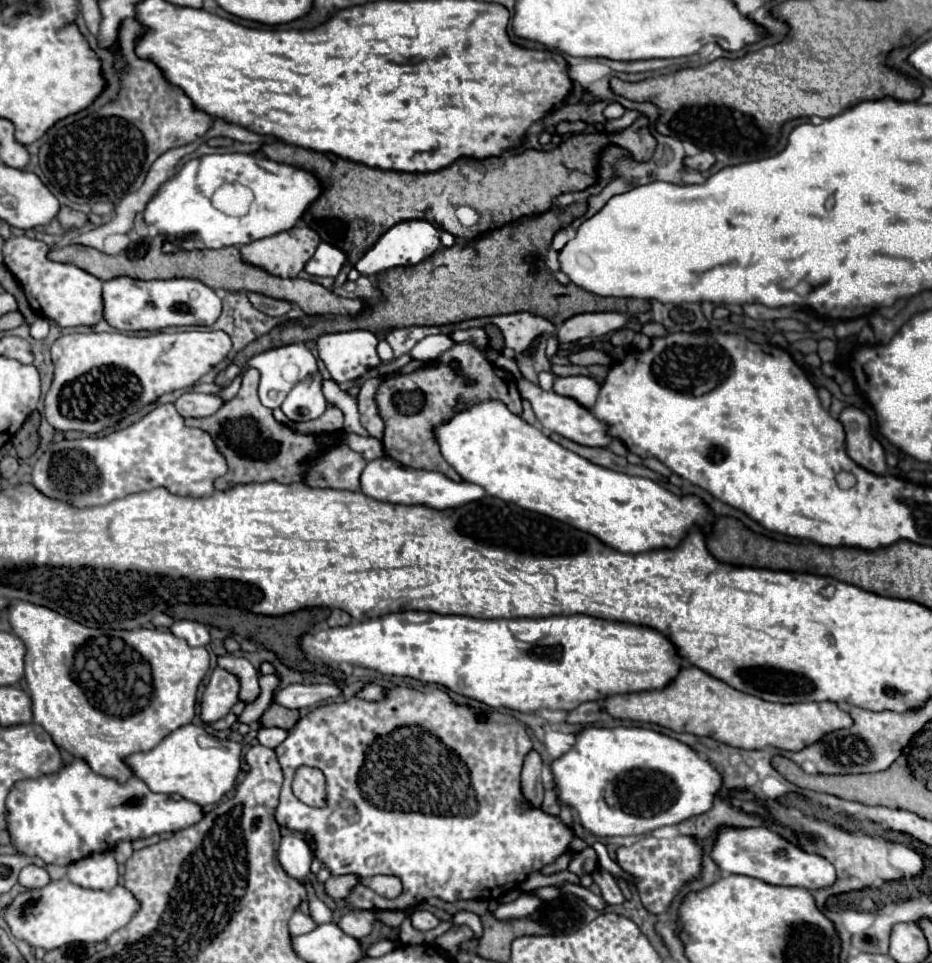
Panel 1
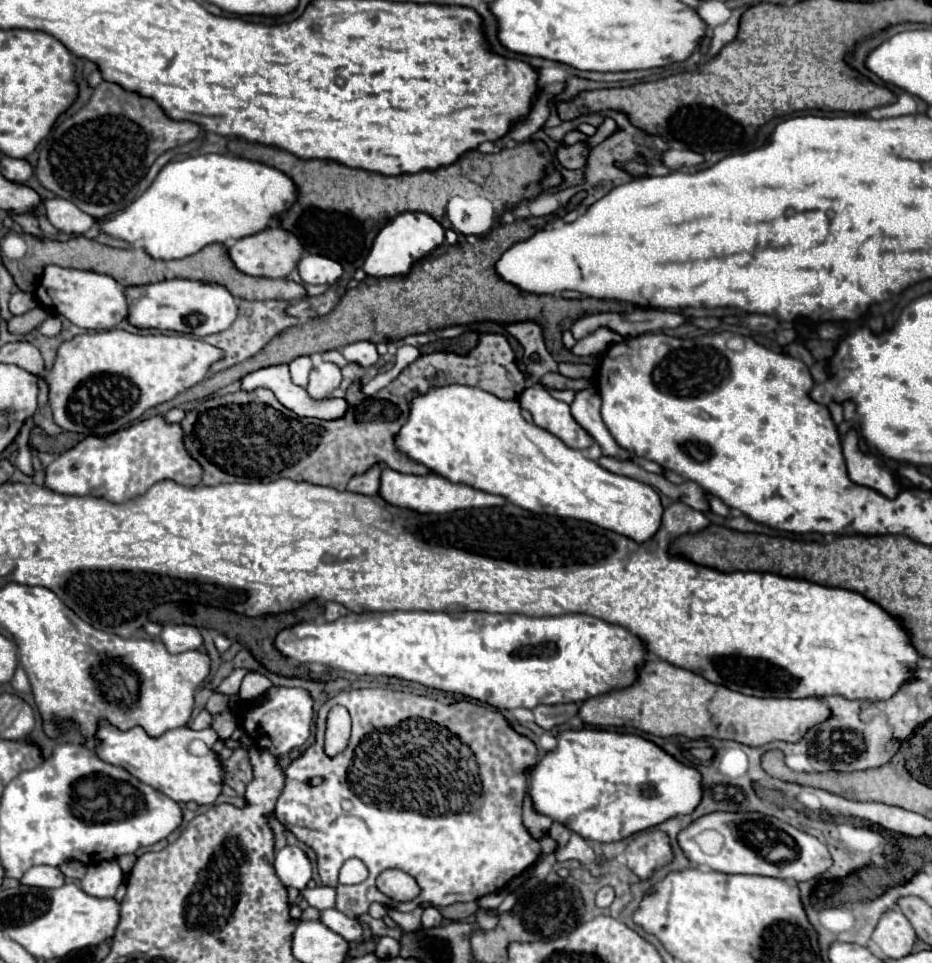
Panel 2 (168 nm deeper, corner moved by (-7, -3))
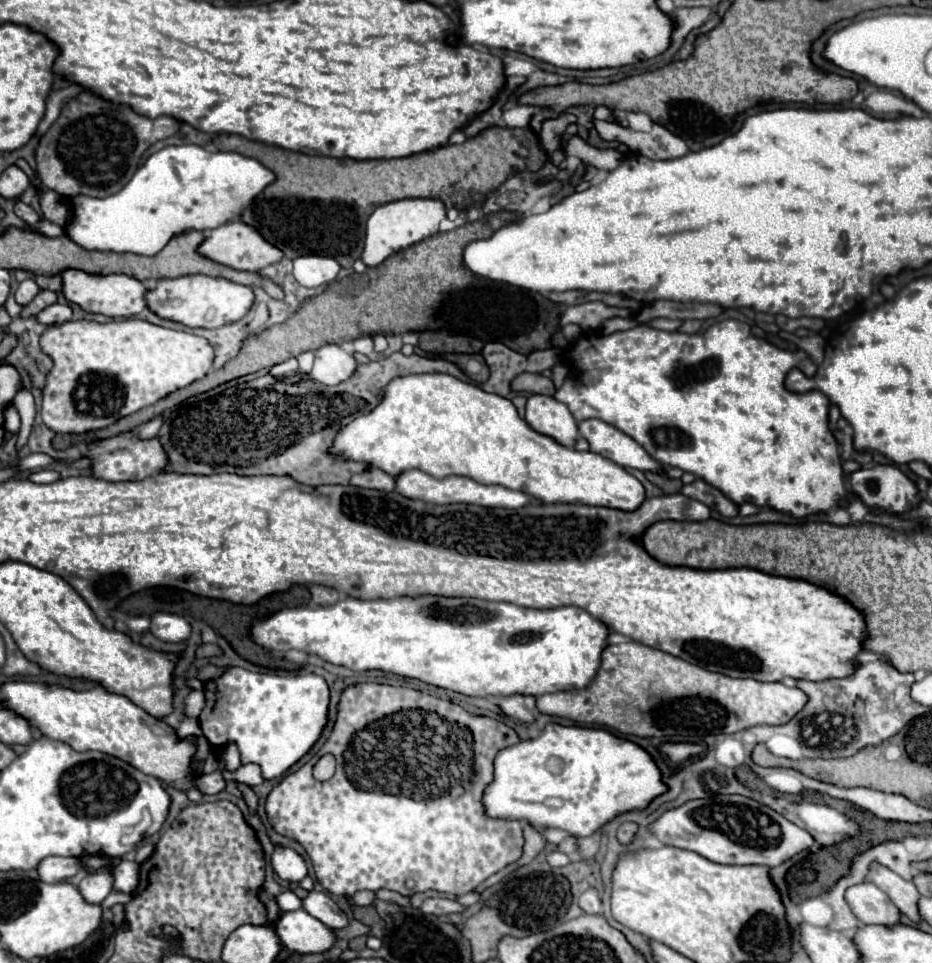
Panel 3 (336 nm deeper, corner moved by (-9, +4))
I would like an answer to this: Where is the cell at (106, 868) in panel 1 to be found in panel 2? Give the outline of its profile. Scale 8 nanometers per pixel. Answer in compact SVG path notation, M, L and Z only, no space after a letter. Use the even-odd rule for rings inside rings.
M116 861L96 863L88 867L88 873L82 879L82 891L92 897L114 897L122 879L124 873Z

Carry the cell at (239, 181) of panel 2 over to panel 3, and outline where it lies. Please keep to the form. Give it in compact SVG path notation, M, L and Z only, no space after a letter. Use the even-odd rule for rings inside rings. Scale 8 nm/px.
M196 144L168 146L152 154L144 166L136 170L132 180L108 198L86 198L76 196L70 200L74 208L74 218L66 228L68 236L86 250L112 250L112 252L134 252L142 256L156 256L168 242L170 236L190 230L210 230L218 224L238 220L238 212L262 192L262 188L274 182L274 172L262 166L258 160L240 156L236 152L210 152Z

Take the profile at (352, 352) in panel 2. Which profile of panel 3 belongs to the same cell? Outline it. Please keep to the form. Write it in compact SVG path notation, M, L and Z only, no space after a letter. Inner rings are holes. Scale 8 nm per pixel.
M362 336L362 338L356 338L352 342L352 348L354 352L362 352L366 356L372 356L374 354L374 344L372 344L372 338L370 336Z

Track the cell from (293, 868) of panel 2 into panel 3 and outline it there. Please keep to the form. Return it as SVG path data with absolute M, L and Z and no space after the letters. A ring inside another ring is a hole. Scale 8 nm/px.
M276 846L272 854L272 868L286 882L300 882L308 874L304 858L294 848L286 846Z

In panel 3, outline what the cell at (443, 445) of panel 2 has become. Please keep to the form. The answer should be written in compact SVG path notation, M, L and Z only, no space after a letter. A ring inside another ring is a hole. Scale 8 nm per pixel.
M412 374L394 378L384 392L382 402L368 414L350 422L334 440L334 452L342 452L344 458L366 462L382 468L390 476L398 476L404 470L418 468L434 478L446 478L452 474L468 476L480 484L502 484L526 492L530 498L546 504L602 504L602 508L624 506L622 510L634 510L642 504L644 486L628 476L628 472L598 456L594 452L578 452L558 444L554 438L536 432L518 416L516 406L498 394L484 392L482 388L462 382L450 374Z

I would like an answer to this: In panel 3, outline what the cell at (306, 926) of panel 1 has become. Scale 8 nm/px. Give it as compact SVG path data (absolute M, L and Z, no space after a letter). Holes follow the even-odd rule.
M284 892L278 896L278 906L282 912L290 912L290 910L298 910L302 906L302 900L294 894L294 892Z

